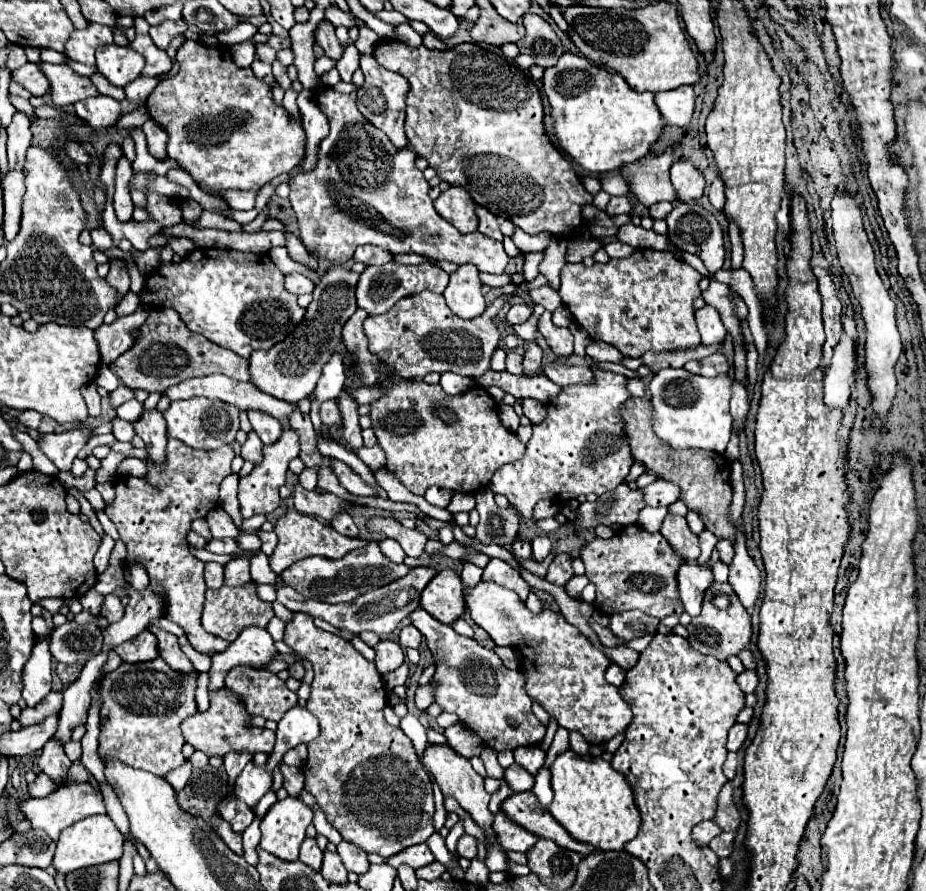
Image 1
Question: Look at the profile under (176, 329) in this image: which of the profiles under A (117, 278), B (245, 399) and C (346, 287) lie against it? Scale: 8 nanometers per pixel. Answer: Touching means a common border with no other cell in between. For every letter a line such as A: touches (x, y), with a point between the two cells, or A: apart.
A: apart
B: touches (205, 376)
C: touches (248, 370)

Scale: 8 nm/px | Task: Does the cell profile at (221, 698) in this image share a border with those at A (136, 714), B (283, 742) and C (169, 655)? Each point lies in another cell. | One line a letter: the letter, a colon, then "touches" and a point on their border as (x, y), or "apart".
A: touches (181, 722)
B: touches (274, 745)
C: apart

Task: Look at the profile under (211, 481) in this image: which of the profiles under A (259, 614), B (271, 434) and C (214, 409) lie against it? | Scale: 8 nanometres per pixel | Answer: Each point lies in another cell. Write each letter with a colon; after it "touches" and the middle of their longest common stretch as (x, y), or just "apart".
A: touches (202, 625)
B: apart
C: touches (194, 447)

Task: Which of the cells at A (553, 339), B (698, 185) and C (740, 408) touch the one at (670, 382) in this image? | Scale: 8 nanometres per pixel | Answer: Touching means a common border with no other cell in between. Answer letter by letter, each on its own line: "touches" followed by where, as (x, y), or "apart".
A: apart
B: apart
C: touches (729, 405)

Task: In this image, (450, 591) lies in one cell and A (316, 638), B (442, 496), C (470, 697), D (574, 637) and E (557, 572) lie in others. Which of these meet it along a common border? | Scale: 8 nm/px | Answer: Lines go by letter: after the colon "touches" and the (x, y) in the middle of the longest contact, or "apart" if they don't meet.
A: apart
B: apart
C: touches (434, 616)
D: touches (465, 602)
E: apart

